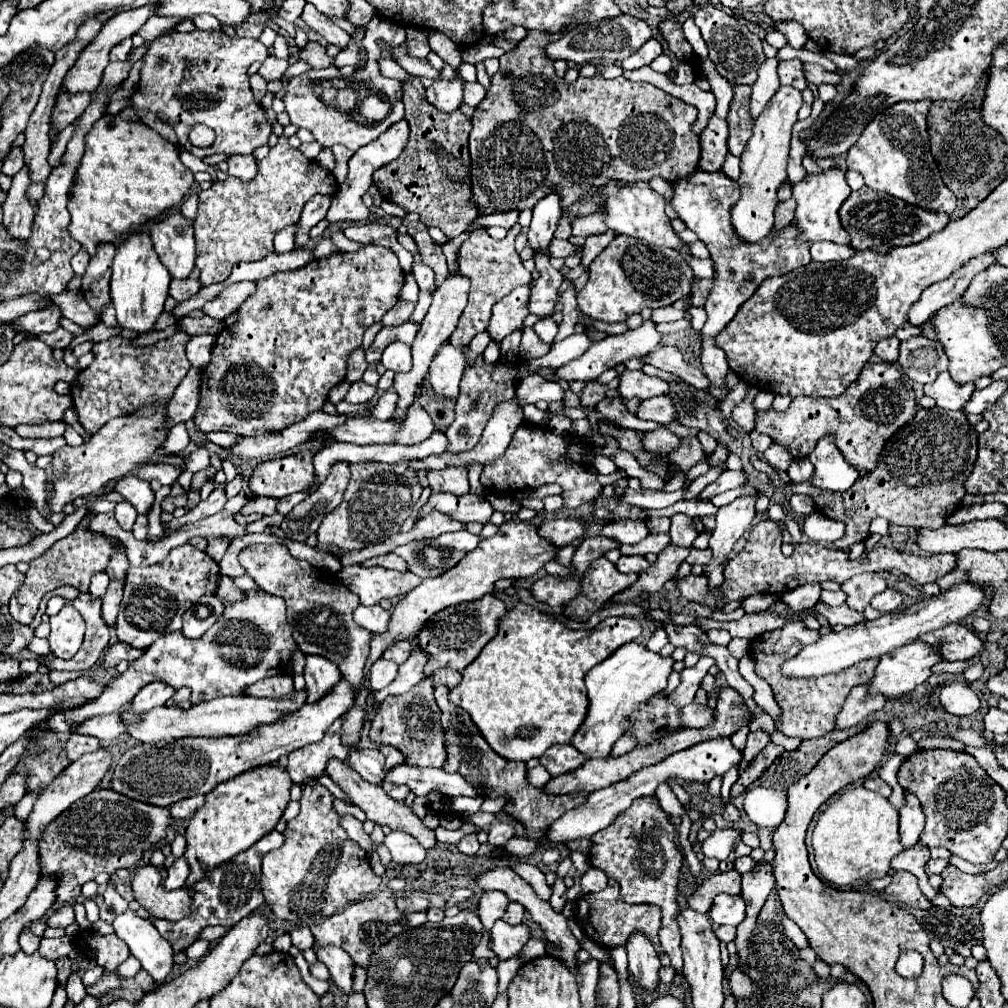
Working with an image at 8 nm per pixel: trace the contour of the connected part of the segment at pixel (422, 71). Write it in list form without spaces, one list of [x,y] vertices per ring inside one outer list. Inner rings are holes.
[[[402,45],[402,47],[396,49],[396,51],[392,51],[392,55],[394,55],[394,61],[396,61],[398,65],[402,65],[402,67],[404,67],[410,75],[414,75],[414,77],[430,77],[430,79],[434,79],[434,81],[440,81],[440,79],[442,79],[440,69],[434,69],[434,67],[428,63],[428,59],[416,59],[416,57],[406,55],[406,45]]]

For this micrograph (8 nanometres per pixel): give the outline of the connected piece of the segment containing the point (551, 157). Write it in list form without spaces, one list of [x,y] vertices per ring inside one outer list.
[[[566,25],[566,29],[562,29],[562,33],[552,33],[552,31],[528,31],[528,35],[518,43],[516,49],[506,51],[500,57],[500,71],[492,77],[492,87],[488,89],[486,97],[482,99],[482,103],[476,107],[476,113],[472,117],[472,131],[470,131],[470,155],[472,155],[472,193],[474,199],[480,207],[480,211],[484,215],[496,213],[496,211],[510,211],[510,209],[532,209],[534,203],[544,197],[548,191],[558,191],[562,197],[562,209],[570,209],[576,211],[576,215],[580,213],[580,217],[590,215],[596,211],[596,207],[604,201],[598,195],[588,195],[588,191],[592,191],[594,187],[604,185],[608,179],[618,179],[618,181],[650,181],[652,177],[662,177],[662,179],[672,179],[672,175],[688,175],[692,171],[698,169],[700,163],[700,137],[698,133],[692,131],[692,123],[698,119],[698,109],[694,105],[688,105],[668,93],[664,93],[662,89],[654,87],[652,83],[632,83],[624,77],[616,77],[612,81],[606,81],[604,77],[579,77],[572,83],[566,81],[558,81],[558,77],[554,75],[554,61],[544,55],[546,47],[550,45],[550,41],[558,41],[562,35],[566,35],[568,31],[572,31],[576,25]]]

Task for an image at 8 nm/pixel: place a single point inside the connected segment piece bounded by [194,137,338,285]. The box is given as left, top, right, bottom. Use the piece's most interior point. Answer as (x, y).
(237, 220)

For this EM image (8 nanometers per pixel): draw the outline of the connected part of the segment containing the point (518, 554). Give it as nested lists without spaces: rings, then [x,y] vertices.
[[[504,521],[500,525],[500,531],[490,537],[490,539],[482,539],[480,545],[470,551],[468,555],[464,555],[452,569],[444,571],[442,575],[436,577],[426,577],[422,579],[422,583],[412,589],[408,595],[404,595],[390,617],[388,629],[384,633],[378,633],[372,637],[370,641],[370,655],[366,661],[366,681],[370,679],[370,667],[376,659],[382,657],[382,653],[386,651],[386,647],[398,643],[398,641],[410,641],[410,639],[418,639],[420,631],[424,627],[428,627],[428,623],[432,621],[432,617],[440,611],[444,611],[446,607],[464,603],[464,601],[476,601],[482,599],[486,593],[492,593],[494,583],[498,579],[520,579],[520,577],[530,577],[534,575],[540,567],[544,567],[548,561],[552,561],[556,557],[556,549],[550,543],[544,543],[538,535],[536,535],[536,525],[532,523],[524,523],[524,521]]]

